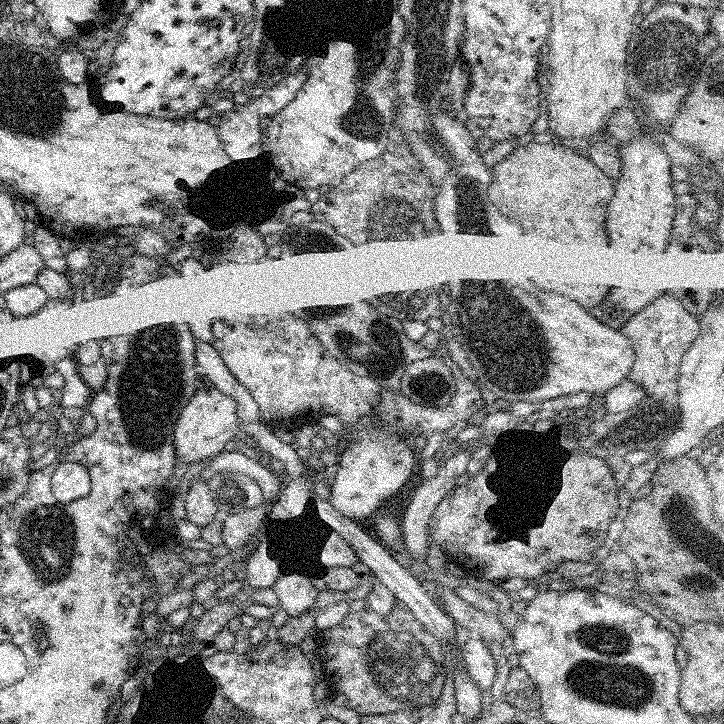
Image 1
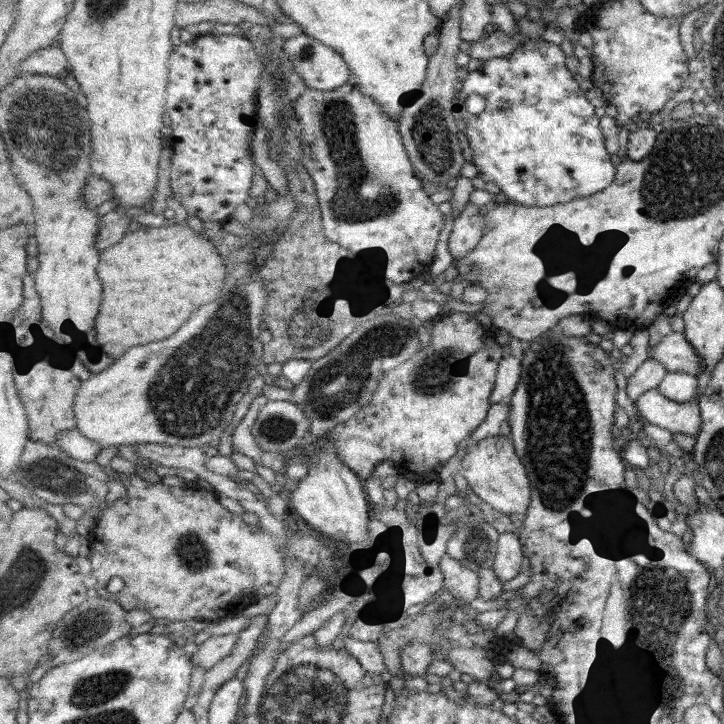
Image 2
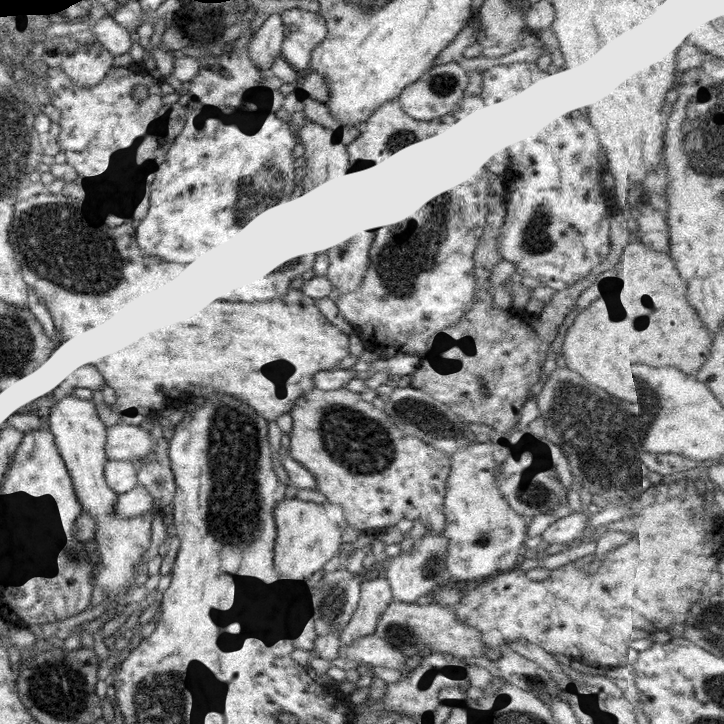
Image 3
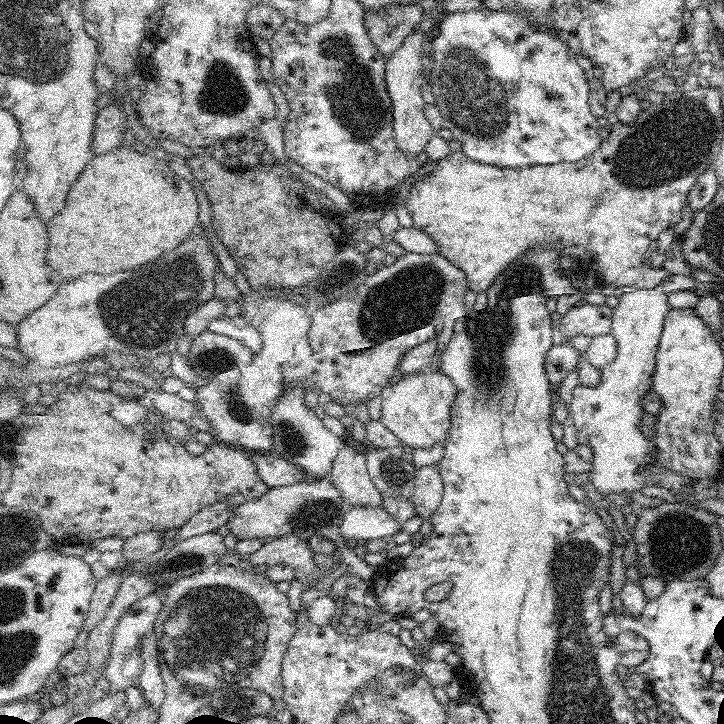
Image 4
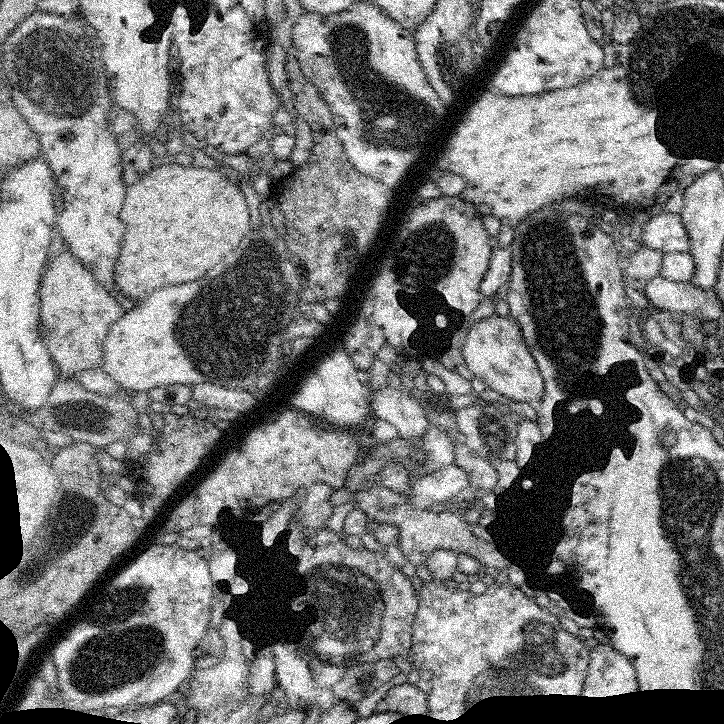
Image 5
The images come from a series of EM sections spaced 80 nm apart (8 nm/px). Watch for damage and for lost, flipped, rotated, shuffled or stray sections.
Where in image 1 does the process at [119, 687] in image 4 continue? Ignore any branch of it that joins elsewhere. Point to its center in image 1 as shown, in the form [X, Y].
[478, 661]

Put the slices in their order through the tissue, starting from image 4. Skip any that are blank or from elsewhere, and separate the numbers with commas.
4, 3, 5, 2, 1

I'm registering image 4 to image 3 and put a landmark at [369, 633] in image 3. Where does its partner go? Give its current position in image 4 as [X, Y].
[357, 510]

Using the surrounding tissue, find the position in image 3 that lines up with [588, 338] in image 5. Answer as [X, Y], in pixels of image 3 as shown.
[220, 534]

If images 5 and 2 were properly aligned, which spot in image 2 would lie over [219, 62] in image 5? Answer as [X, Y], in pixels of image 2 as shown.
[209, 132]

